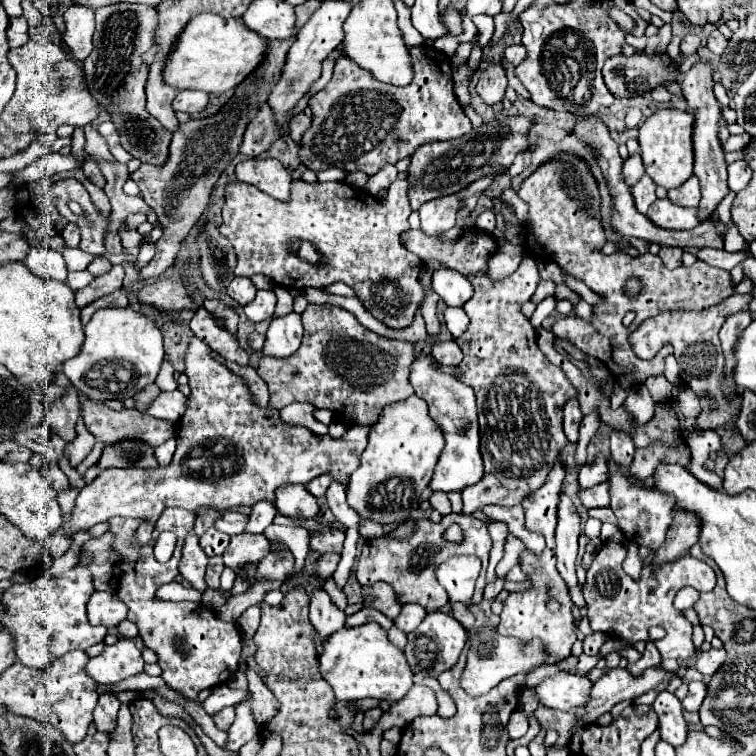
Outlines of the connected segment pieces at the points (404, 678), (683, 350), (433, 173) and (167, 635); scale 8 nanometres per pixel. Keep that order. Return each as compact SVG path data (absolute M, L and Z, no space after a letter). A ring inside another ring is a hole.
M365 623L361 627L341 627L323 641L323 653L319 655L321 677L331 685L337 699L365 699L375 697L383 701L399 701L413 685L413 673L407 665L403 651L387 639L387 631L377 623Z
M731 295L723 303L711 307L711 309L685 311L685 313L677 313L677 311L675 313L661 313L659 317L647 319L631 335L631 343L633 343L633 347L635 347L635 351L641 359L655 357L655 353L665 343L671 343L675 347L675 357L677 357L677 363L681 367L683 385L693 389L699 403L701 403L701 413L697 415L699 429L715 429L715 427L727 425L729 421L733 421L739 415L741 395L727 397L721 391L721 385L725 383L725 373L723 373L725 371L725 355L723 355L721 341L719 341L719 329L725 323L727 315L747 307L749 299L751 299L751 295ZM685 369L689 369L689 371L685 371ZM711 403L715 403L713 409L709 407Z
M497 115L489 125L481 125L473 133L463 135L459 139L429 141L417 147L417 151L411 155L411 165L407 173L407 179L411 183L409 199L411 199L413 211L417 211L429 199L451 195L465 189L467 185L471 185L473 181L477 181L479 177L487 173L509 169L517 151L523 151L529 147L529 141L527 141L529 127L531 127L531 121L527 117ZM481 135L487 135L487 149L479 145Z
M167 507L161 513L159 521L155 523L155 531L153 531L149 545L141 547L141 557L139 557L137 547L127 545L129 533L125 533L125 529L119 529L117 521L119 521L119 517L109 521L109 531L113 533L113 551L121 559L121 563L119 563L121 575L117 581L117 595L129 607L127 619L139 627L139 635L143 637L143 643L157 653L159 665L163 669L163 673L161 673L163 681L171 689L187 695L189 699L197 699L199 691L225 683L237 671L237 661L241 655L241 633L235 623L223 621L213 609L205 607L203 603L159 601L155 597L155 593L161 585L171 583L171 581L175 581L175 577L181 575L179 573L181 545L183 545L187 531L195 523L195 513L183 511L177 507ZM163 531L173 531L177 535L175 553L167 563L159 563L153 557L153 547Z

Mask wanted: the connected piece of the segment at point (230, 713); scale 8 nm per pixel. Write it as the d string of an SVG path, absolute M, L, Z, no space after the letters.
M223 707L219 713L213 715L213 721L215 721L215 725L217 725L219 729L227 731L227 729L231 727L231 723L235 721L235 709L233 709L233 707Z

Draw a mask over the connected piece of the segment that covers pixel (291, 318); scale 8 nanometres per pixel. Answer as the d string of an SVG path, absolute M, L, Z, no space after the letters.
M287 313L271 321L263 353L271 357L289 357L293 355L303 337L303 323L299 313Z

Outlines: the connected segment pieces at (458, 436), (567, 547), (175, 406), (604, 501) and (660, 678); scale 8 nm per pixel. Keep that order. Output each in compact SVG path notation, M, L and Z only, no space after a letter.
M419 355L411 365L411 385L415 389L415 395L425 399L429 405L431 419L441 427L445 437L445 447L439 455L431 489L433 491L461 491L465 485L477 483L483 475L483 461L479 453L479 425L477 425L477 405L475 405L475 393L471 393L471 387L455 381L453 375L439 373L433 367L431 355Z
M561 493L559 507L557 507L557 569L569 587L573 603L583 607L585 599L577 587L577 575L575 575L575 557L577 557L579 533L581 533L579 513L577 513L573 501L565 493Z
M179 389L169 391L169 393L163 391L163 393L159 393L159 397L151 403L151 407L145 413L149 413L151 417L157 417L157 419L177 423L187 411L187 401L189 399Z
M599 483L599 485L589 487L589 489L579 489L577 495L587 509L607 507L609 505L609 483Z
M621 667L607 669L607 673L595 681L593 699L585 707L583 725L589 725L599 715L611 711L611 707L615 703L625 701L625 699L635 699L635 697L647 693L649 689L657 689L659 683L663 683L663 681L671 683L673 679L681 679L681 677L663 667L649 667L639 677L631 675L629 669L621 669Z

